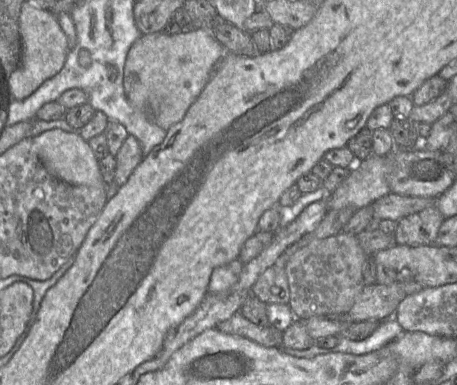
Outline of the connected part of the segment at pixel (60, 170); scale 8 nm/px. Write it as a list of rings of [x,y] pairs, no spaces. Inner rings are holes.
[[[52,129],[33,137],[33,148],[47,172],[61,181],[72,185],[104,188],[105,182],[88,141],[79,133],[68,133],[60,129]]]

